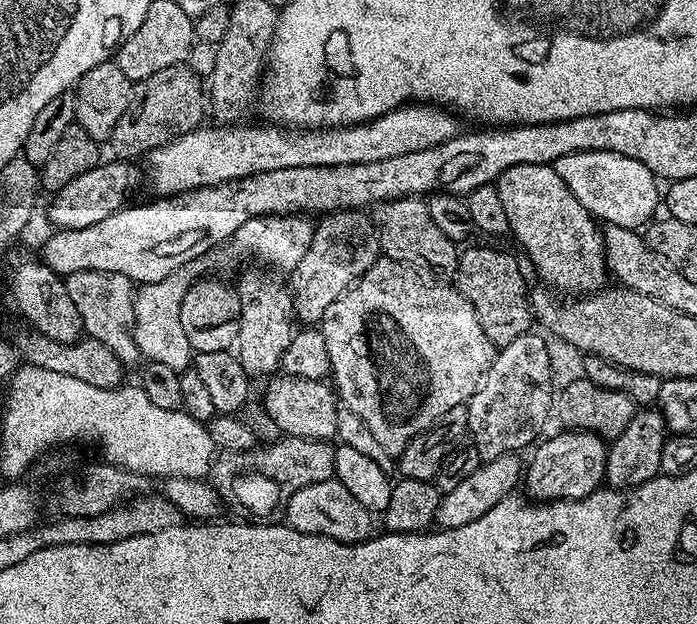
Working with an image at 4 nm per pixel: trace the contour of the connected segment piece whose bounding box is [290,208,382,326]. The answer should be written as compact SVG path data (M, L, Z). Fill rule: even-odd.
M342 208L339 212L327 213L321 220L324 221L313 227L310 250L306 250L302 262L298 262L298 266L290 274L290 291L295 319L304 320L300 322L308 326L320 321L326 314L326 306L330 306L330 302L339 298L351 284L355 284L360 276L366 274L366 270L370 270L370 266L374 266L374 262L382 256L380 235L376 232L373 217L367 211Z

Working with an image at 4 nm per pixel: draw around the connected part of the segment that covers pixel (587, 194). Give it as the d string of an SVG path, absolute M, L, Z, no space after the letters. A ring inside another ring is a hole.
M579 152L558 158L554 167L558 176L570 186L570 192L597 221L640 230L657 215L656 207L659 204L661 207L661 181L634 158L613 152Z

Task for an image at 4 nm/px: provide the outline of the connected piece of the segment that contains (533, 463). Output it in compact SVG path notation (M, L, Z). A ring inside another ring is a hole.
M560 430L557 436L543 440L531 449L532 457L526 460L522 472L523 491L533 501L581 500L604 484L608 444L601 436L595 432Z

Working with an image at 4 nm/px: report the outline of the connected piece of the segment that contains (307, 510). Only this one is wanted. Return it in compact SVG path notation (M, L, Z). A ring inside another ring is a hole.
M335 478L299 488L288 500L287 512L286 523L289 528L306 534L334 538L343 544L360 544L363 540L369 539L374 532L373 513L368 512L366 506L362 506L362 502L358 502L358 498L354 498L354 494L350 494L350 490L346 490L346 486L342 486L342 482Z

